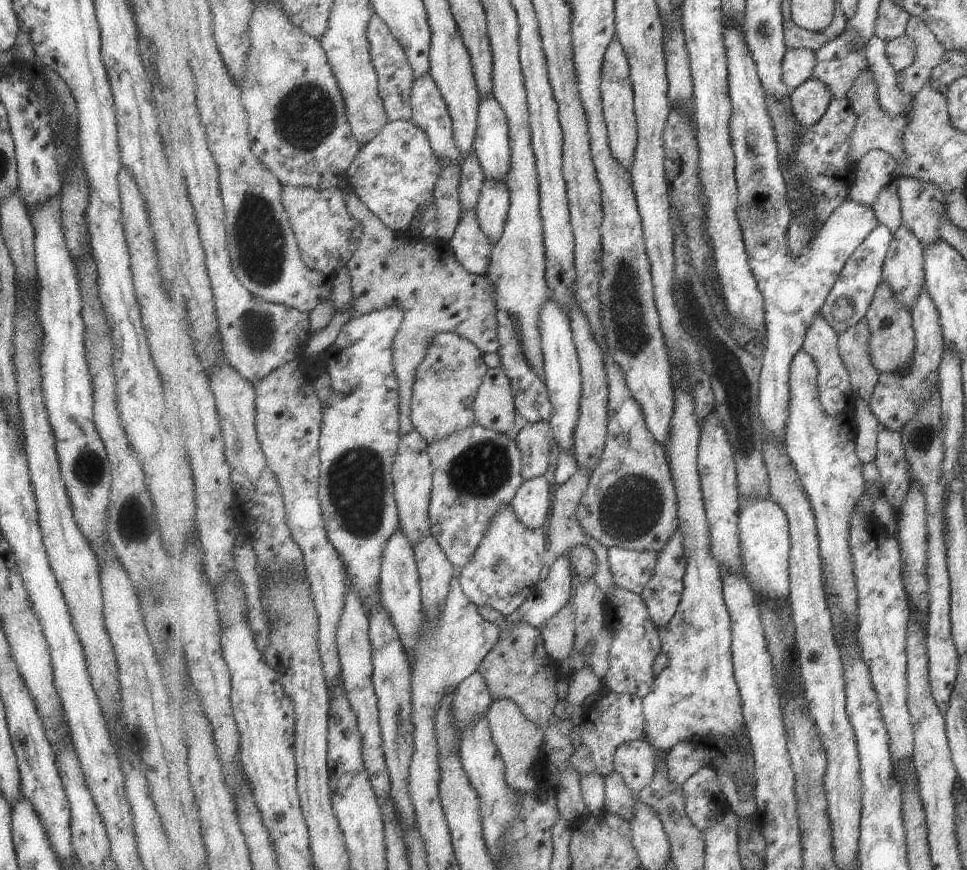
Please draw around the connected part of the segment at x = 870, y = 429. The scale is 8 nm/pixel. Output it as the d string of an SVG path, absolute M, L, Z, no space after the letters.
M861 399L855 400L853 408L856 412L855 422L858 428L857 454L864 463L873 462L878 453L878 434L883 426L873 414L868 402Z

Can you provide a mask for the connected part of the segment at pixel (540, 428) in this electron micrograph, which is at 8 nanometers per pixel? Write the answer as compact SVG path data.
M527 423L514 437L522 452L522 477L529 480L543 477L549 470L551 446L549 438L550 423Z

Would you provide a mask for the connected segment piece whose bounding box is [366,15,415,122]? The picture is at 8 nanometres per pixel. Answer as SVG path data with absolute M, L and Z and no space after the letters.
M373 16L366 32L370 41L372 61L378 72L378 89L383 97L387 116L391 121L411 121L413 118L412 91L414 90L414 69L410 65L406 49L397 40L390 26L379 16Z

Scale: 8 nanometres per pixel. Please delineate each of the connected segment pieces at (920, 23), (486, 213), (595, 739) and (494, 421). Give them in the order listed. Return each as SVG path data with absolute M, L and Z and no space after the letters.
M909 16L905 34L913 38L917 52L915 62L904 71L898 71L898 81L906 93L915 97L929 84L933 70L943 62L947 50L919 16Z
M485 178L476 212L479 224L494 240L494 244L503 236L511 206L510 198L507 183Z
M604 691L593 709L585 712L585 720L579 724L581 744L592 752L592 759L604 777L614 770L615 751L621 744L645 738L646 716L640 696Z
M501 366L490 369L474 402L476 423L507 435L518 412L514 400L514 388L505 369Z

